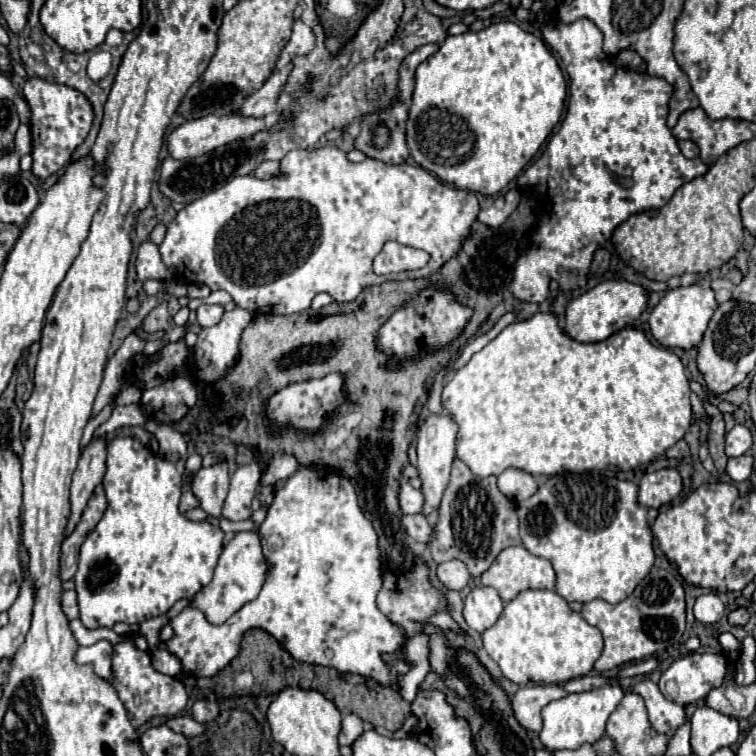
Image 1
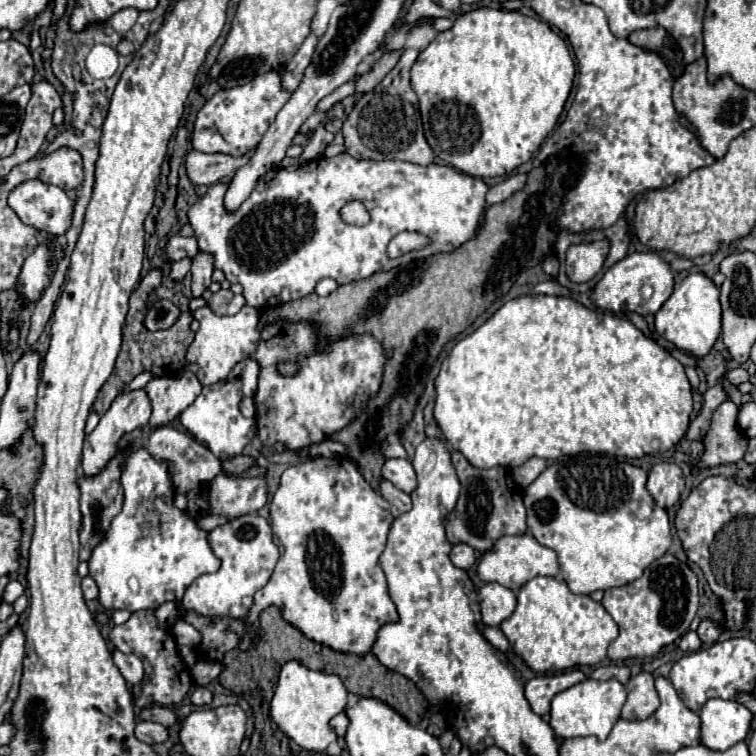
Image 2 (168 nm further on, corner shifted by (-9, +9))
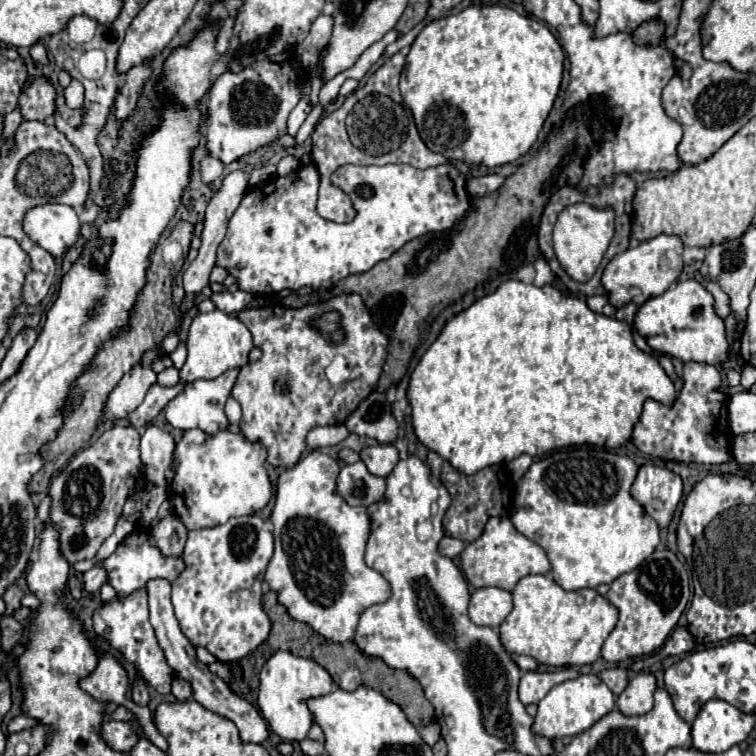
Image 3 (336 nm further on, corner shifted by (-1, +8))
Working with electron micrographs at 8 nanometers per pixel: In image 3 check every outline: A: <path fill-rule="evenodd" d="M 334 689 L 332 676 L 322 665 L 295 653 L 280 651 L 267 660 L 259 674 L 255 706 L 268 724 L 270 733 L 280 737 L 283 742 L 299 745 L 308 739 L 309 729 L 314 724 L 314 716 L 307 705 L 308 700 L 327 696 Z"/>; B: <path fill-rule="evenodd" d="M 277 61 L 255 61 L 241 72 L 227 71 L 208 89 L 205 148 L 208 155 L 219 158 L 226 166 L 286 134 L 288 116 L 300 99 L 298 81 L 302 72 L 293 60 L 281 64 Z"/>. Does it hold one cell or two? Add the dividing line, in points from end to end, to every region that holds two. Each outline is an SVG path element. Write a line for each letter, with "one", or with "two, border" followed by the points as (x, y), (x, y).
A: one
B: one

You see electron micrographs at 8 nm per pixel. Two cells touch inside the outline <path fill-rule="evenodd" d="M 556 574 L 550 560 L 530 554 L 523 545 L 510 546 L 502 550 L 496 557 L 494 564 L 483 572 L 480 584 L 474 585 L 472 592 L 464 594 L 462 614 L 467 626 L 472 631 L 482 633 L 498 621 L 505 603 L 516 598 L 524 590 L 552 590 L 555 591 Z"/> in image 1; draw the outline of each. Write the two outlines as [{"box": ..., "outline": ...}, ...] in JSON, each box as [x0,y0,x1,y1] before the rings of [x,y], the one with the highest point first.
[{"box":[480,545,556,603],"outline":[[[516,545],[506,548],[498,554],[494,564],[480,577],[480,584],[495,588],[502,603],[508,603],[524,590],[555,591],[556,574],[550,560],[530,554],[523,545]]]},{"box":[462,584,505,633],"outline":[[[479,584],[472,588],[474,590],[468,596],[464,594],[462,614],[472,631],[482,633],[498,621],[498,617],[505,608],[505,603],[502,603],[498,591],[491,586]]]}]

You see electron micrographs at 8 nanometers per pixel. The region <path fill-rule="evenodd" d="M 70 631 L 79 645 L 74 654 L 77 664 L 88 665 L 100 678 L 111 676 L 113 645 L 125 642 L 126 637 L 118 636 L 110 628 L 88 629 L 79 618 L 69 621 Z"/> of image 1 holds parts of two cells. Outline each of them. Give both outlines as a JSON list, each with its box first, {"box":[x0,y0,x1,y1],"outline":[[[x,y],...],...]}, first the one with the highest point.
[{"box":[69,618,127,646],"outline":[[[79,618],[69,621],[69,627],[79,646],[90,646],[103,640],[115,645],[125,642],[127,639],[126,637],[118,636],[118,634],[110,628],[85,628]]]},{"box":[74,640,113,679],"outline":[[[103,640],[90,646],[79,646],[74,654],[77,664],[88,665],[100,678],[108,679],[111,676],[111,661],[113,644]]]}]

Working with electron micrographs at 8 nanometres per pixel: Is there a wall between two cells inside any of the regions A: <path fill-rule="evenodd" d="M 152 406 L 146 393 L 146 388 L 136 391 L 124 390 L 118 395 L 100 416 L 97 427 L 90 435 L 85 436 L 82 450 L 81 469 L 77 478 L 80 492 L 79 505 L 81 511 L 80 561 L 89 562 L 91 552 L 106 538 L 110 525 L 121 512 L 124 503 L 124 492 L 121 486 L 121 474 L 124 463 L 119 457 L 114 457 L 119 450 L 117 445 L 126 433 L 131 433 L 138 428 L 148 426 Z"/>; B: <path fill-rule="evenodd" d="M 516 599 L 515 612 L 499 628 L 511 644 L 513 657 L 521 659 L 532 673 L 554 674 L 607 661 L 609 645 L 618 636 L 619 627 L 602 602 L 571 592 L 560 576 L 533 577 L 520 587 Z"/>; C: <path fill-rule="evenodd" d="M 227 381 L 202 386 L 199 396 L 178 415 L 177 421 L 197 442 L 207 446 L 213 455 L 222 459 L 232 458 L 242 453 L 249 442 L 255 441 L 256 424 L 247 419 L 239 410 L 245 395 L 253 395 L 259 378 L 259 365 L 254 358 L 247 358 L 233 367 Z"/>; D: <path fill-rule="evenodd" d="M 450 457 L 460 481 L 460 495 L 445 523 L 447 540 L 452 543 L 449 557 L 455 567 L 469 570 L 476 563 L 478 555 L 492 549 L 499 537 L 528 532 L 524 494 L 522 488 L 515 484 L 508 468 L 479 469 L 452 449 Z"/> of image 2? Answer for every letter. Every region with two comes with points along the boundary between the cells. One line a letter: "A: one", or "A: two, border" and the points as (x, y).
A: two, border (113, 457), (94, 474), (80, 472)
B: one
C: one
D: two, border (452, 545), (456, 542), (465, 542), (477, 555)

